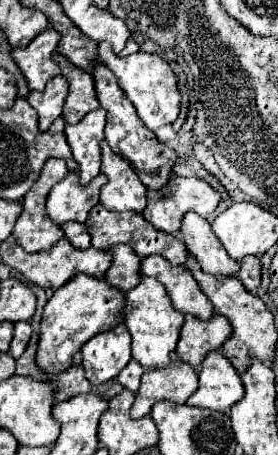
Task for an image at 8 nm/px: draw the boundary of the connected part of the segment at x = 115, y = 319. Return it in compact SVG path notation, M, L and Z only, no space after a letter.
M77 273L73 281L67 281L63 287L59 287L53 293L53 297L47 301L43 309L41 333L37 341L37 353L35 353L37 367L47 377L55 377L65 369L69 369L73 365L73 355L81 349L85 341L121 323L119 313L123 311L123 303L125 303L125 293L107 285L103 279Z

